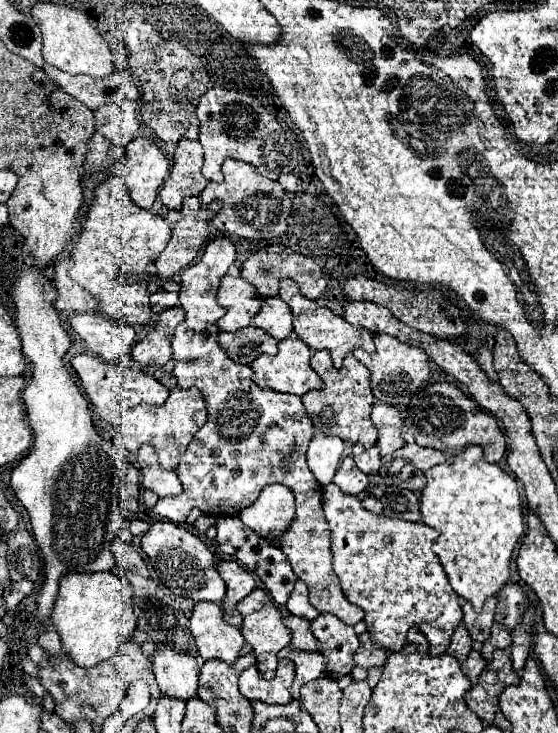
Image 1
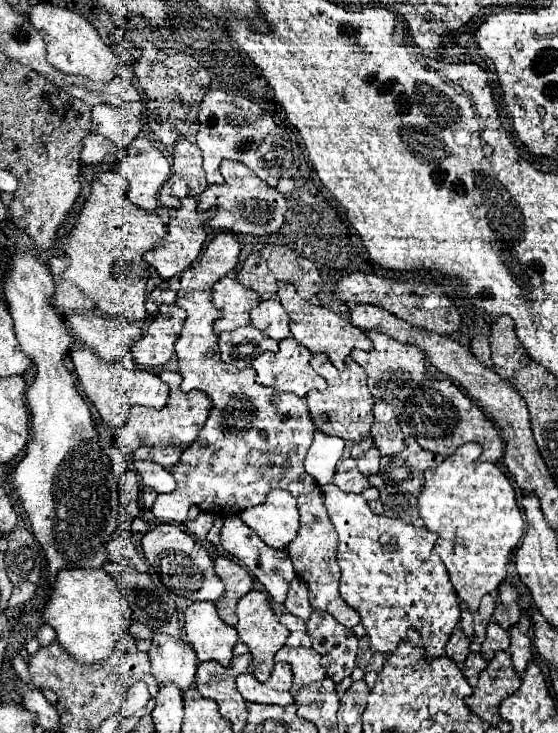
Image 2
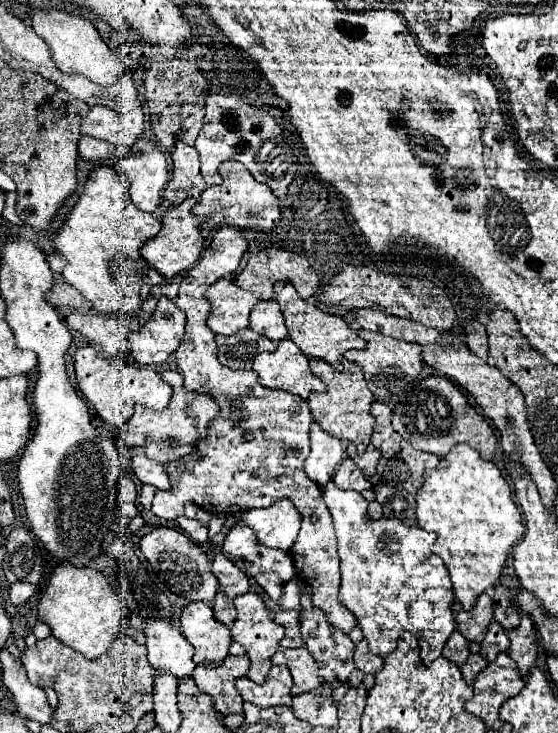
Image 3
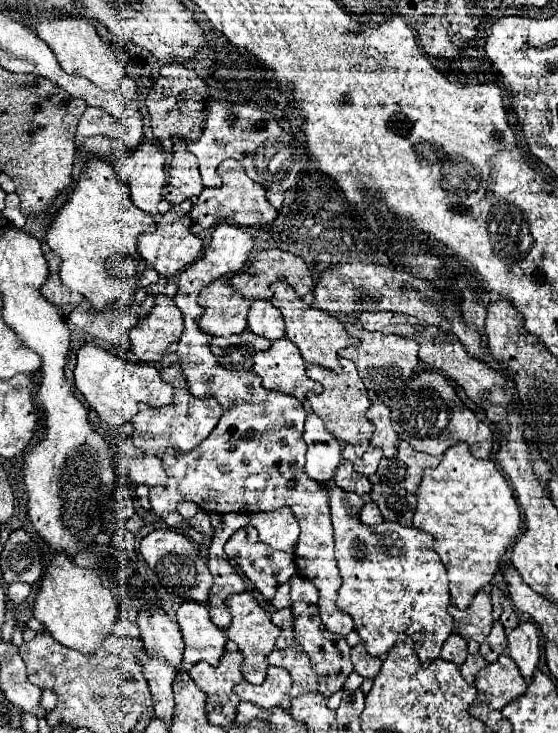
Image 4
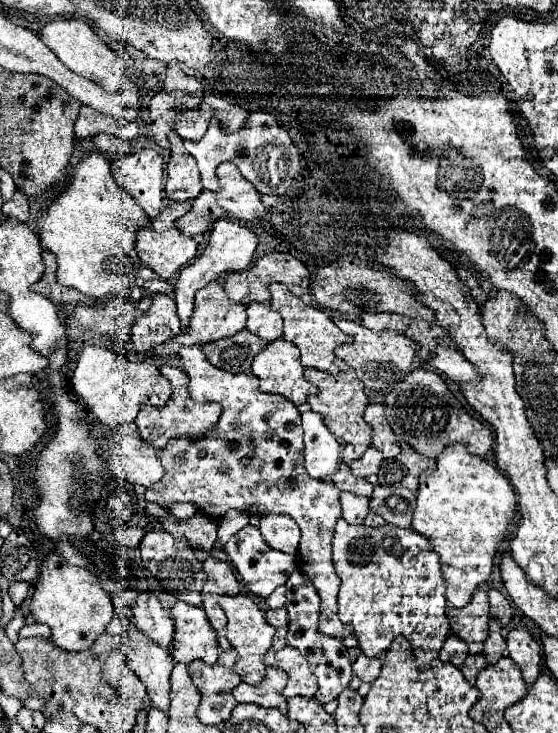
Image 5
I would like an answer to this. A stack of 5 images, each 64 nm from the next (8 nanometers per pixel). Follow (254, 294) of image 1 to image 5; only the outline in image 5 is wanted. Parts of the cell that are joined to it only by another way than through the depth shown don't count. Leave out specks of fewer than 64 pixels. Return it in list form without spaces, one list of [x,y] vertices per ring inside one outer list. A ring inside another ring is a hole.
[[[210,282],[208,286],[204,286],[196,294],[194,312],[190,316],[188,328],[184,332],[180,332],[178,336],[174,336],[174,340],[166,340],[166,344],[160,344],[158,348],[154,348],[154,352],[144,354],[142,358],[154,358],[154,356],[170,358],[170,356],[176,356],[182,346],[196,346],[196,344],[202,344],[204,346],[204,344],[210,344],[214,340],[234,336],[236,332],[240,332],[244,328],[246,328],[246,306],[244,304],[238,304],[238,302],[232,302],[226,296],[226,292],[224,292],[224,288],[222,288],[220,282]]]

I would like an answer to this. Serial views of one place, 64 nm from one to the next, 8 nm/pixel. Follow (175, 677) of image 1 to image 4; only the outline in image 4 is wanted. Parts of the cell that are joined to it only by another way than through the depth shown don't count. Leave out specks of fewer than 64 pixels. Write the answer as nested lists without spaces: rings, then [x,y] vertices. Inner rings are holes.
[[[150,606],[138,612],[136,624],[140,628],[144,648],[150,654],[166,658],[176,670],[184,668],[182,666],[184,642],[176,620],[172,620],[162,608]]]

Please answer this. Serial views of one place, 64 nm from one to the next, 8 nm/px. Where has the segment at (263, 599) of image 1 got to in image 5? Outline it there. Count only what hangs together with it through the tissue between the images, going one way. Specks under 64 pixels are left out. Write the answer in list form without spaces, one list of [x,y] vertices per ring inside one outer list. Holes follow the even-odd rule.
[[[244,594],[222,596],[220,608],[226,612],[226,618],[228,618],[226,638],[230,640],[232,648],[236,648],[236,652],[238,652],[238,662],[234,664],[234,672],[242,678],[242,682],[246,682],[246,684],[258,684],[264,678],[264,670],[266,670],[266,666],[262,662],[262,656],[270,650],[276,628],[270,626],[264,620],[264,612],[248,596],[244,596]]]

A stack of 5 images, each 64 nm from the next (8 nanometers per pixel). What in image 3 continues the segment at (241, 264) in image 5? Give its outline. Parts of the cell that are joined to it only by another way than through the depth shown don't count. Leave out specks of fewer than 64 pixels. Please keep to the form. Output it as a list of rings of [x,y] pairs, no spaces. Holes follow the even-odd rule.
[[[222,226],[212,244],[204,250],[198,264],[184,272],[180,280],[180,292],[176,296],[178,308],[188,316],[186,334],[176,350],[176,364],[184,376],[184,388],[194,392],[206,392],[220,404],[220,414],[210,424],[206,438],[184,458],[166,464],[172,490],[156,492],[152,502],[152,512],[158,518],[172,521],[183,515],[186,503],[198,504],[208,512],[236,514],[252,508],[267,508],[274,500],[288,498],[302,516],[300,534],[292,546],[294,564],[298,568],[304,584],[312,588],[312,602],[320,608],[328,622],[342,632],[350,632],[356,626],[356,618],[338,602],[340,570],[336,554],[336,534],[332,526],[330,512],[322,500],[322,488],[312,482],[304,472],[304,458],[310,452],[308,430],[312,414],[308,402],[288,394],[284,390],[264,388],[256,372],[240,372],[224,368],[218,362],[218,346],[210,328],[206,328],[206,318],[210,314],[210,304],[202,296],[208,286],[224,276],[232,276],[248,248],[246,236],[240,230]]]

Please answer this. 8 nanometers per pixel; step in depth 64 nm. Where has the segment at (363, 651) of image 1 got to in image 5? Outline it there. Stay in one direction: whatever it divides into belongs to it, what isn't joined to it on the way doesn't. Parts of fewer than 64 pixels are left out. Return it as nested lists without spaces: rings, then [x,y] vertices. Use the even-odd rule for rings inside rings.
[[[350,648],[348,656],[350,656],[354,676],[358,676],[362,682],[372,682],[380,674],[380,660],[378,658],[366,658],[360,652],[360,648]]]

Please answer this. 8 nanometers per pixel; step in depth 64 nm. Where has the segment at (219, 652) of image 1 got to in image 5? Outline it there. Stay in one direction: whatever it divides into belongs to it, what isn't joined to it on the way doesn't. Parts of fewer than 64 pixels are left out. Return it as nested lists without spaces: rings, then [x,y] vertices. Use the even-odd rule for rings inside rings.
[[[176,602],[170,608],[170,616],[174,620],[174,644],[170,648],[172,660],[184,664],[190,664],[192,660],[214,664],[218,658],[218,640],[206,620],[206,612],[186,602]]]

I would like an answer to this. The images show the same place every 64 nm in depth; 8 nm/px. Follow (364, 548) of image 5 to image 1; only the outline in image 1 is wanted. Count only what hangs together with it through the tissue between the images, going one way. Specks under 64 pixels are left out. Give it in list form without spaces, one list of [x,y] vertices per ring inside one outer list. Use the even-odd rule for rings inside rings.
[[[336,484],[324,486],[324,514],[332,528],[334,570],[340,578],[342,592],[348,598],[348,602],[364,610],[364,622],[368,626],[372,642],[390,652],[400,650],[406,642],[408,630],[416,626],[426,636],[430,644],[430,654],[432,656],[444,654],[450,644],[454,628],[462,622],[462,608],[458,594],[452,590],[438,556],[432,552],[432,544],[436,542],[438,532],[426,524],[412,524],[398,518],[372,514],[360,504],[356,496],[344,494],[342,490],[338,490]]]

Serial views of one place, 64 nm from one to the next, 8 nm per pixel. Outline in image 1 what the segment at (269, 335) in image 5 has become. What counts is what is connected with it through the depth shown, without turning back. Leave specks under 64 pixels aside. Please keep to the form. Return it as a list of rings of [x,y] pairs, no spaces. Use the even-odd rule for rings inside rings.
[[[264,298],[260,310],[254,314],[252,326],[264,328],[276,340],[288,338],[292,334],[292,312],[280,298]]]

